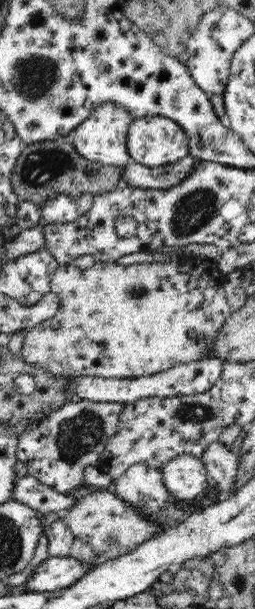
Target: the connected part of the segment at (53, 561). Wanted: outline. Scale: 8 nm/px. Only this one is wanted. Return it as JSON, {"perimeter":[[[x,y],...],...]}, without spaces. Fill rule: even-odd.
{"perimeter":[[[49,556],[39,563],[22,584],[22,592],[54,592],[72,586],[88,572],[86,565],[68,556]]]}

